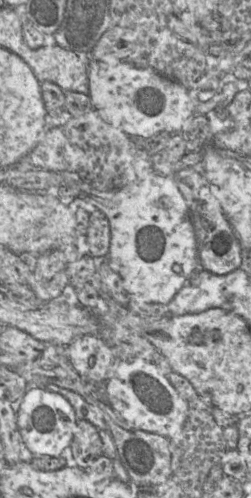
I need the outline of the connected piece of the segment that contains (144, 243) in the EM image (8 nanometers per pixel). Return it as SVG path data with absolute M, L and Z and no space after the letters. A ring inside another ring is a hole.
M153 172L143 180L115 190L98 190L88 182L84 182L77 174L60 173L63 175L63 185L75 190L76 197L91 203L108 218L111 239L107 262L121 277L130 300L145 303L169 303L199 269L198 248L192 218L187 202L174 178Z

